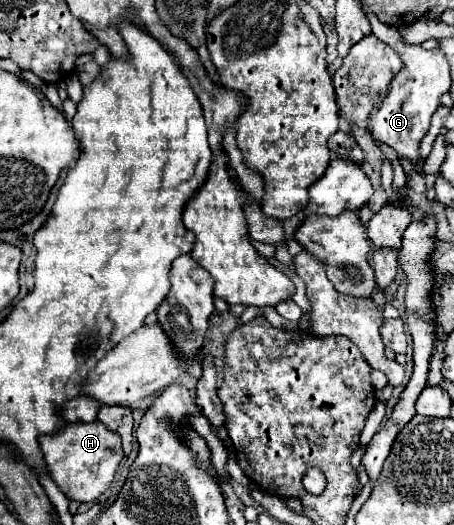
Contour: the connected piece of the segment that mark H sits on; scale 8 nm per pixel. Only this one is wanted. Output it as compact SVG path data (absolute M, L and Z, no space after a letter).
M101 421L93 423L69 423L57 435L41 435L39 445L51 473L51 479L65 493L67 499L79 503L95 501L113 481L113 475L123 459L121 437L109 431Z

